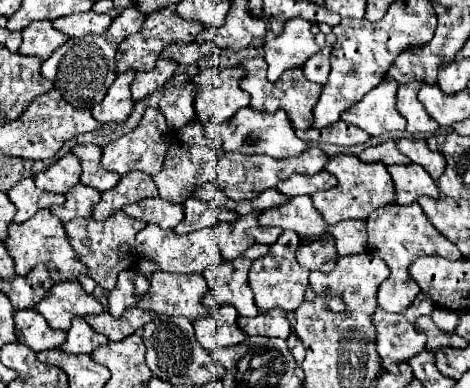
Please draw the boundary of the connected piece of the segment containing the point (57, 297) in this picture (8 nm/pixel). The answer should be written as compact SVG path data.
M61 281L51 287L47 299L35 305L35 311L41 313L53 329L67 331L73 317L103 313L103 307L93 295L87 295L77 281Z

